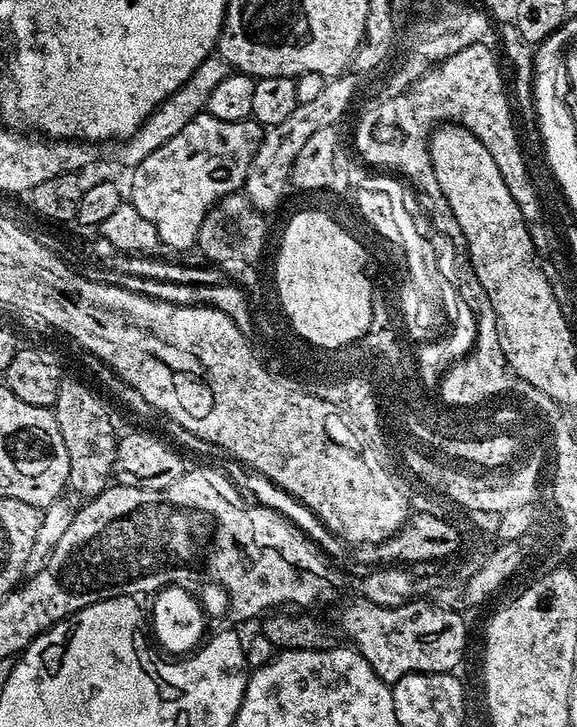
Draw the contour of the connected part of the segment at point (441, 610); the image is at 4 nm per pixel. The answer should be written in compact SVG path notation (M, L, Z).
M356 598L353 599L353 604L348 604L340 612L340 628L349 636L351 647L355 648L357 652L361 652L366 658L366 662L374 670L374 674L378 674L378 678L382 678L384 683L391 686L396 683L397 680L401 680L406 674L411 672L452 672L456 670L456 667L460 664L460 659L464 656L464 647L468 644L468 628L464 625L464 620L459 611L451 608L446 608L444 605L437 602L430 602L427 604L424 600L416 600L417 598L409 599L402 605L398 605L396 608L384 608L382 605L372 604L367 599Z

